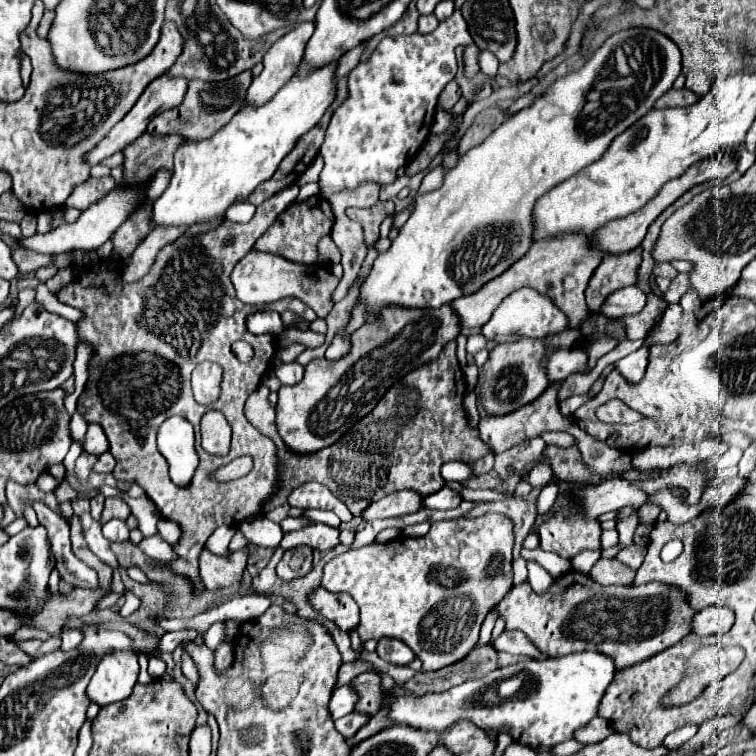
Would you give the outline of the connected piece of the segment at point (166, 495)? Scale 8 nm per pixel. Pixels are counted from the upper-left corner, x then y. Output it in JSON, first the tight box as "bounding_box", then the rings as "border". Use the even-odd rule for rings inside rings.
{"bounding_box":[58,184,317,594],"border":[[[292,184],[292,186],[288,186],[288,188],[284,188],[284,190],[280,190],[280,192],[276,192],[272,198],[268,198],[266,202],[262,202],[258,208],[256,208],[256,214],[254,214],[254,218],[248,222],[248,224],[236,224],[236,222],[230,222],[230,220],[226,220],[226,222],[222,222],[216,230],[210,230],[210,232],[206,232],[206,234],[200,234],[200,236],[194,236],[194,238],[188,238],[188,236],[180,236],[176,242],[172,242],[172,244],[168,244],[168,246],[164,246],[160,252],[158,252],[158,256],[156,256],[156,262],[154,262],[154,266],[152,266],[152,270],[140,280],[140,282],[136,282],[136,284],[118,284],[116,282],[116,274],[118,274],[118,266],[116,266],[116,262],[110,262],[110,260],[104,260],[104,262],[100,262],[98,266],[92,266],[92,268],[88,268],[86,270],[86,276],[82,274],[82,276],[78,276],[70,286],[66,286],[64,290],[60,290],[58,292],[58,298],[62,300],[62,302],[66,302],[66,304],[70,304],[70,306],[74,306],[74,308],[80,308],[80,310],[84,310],[86,312],[86,318],[82,320],[82,322],[78,322],[78,332],[82,332],[82,340],[88,340],[88,342],[92,342],[92,346],[94,346],[94,356],[92,356],[92,360],[90,360],[90,378],[88,378],[88,382],[86,382],[86,392],[78,398],[78,408],[80,408],[80,412],[84,414],[84,418],[86,418],[86,422],[98,422],[102,428],[104,428],[104,432],[106,432],[106,436],[108,436],[108,442],[110,442],[110,452],[114,454],[114,458],[116,458],[116,468],[114,468],[114,476],[116,478],[120,478],[120,480],[134,480],[134,482],[138,482],[144,490],[146,490],[146,494],[148,494],[148,498],[156,504],[156,508],[160,510],[160,514],[166,518],[166,520],[172,520],[172,522],[176,522],[178,526],[180,526],[180,530],[182,530],[182,534],[180,534],[180,542],[176,544],[176,546],[172,546],[172,550],[174,550],[174,554],[176,554],[176,558],[172,560],[172,562],[166,562],[166,566],[174,572],[174,574],[178,574],[178,576],[184,576],[184,578],[188,578],[190,582],[192,582],[192,586],[194,586],[194,592],[196,594],[202,594],[204,592],[204,584],[202,584],[202,580],[200,580],[200,572],[198,572],[198,556],[200,556],[200,552],[202,552],[202,548],[204,548],[204,542],[208,540],[208,536],[216,530],[216,526],[238,526],[240,522],[244,522],[246,518],[252,518],[252,516],[258,516],[258,514],[262,514],[264,512],[264,502],[268,502],[268,498],[272,498],[272,494],[276,494],[278,492],[278,488],[280,488],[280,474],[282,474],[282,466],[280,466],[280,460],[278,460],[278,450],[276,450],[276,444],[270,440],[270,438],[264,438],[254,426],[248,426],[248,420],[244,418],[244,404],[246,404],[246,400],[248,400],[248,394],[252,394],[258,386],[260,386],[260,380],[262,380],[262,374],[266,372],[266,368],[268,368],[268,362],[270,362],[270,358],[272,358],[272,354],[274,354],[274,340],[272,340],[272,336],[270,334],[264,334],[264,336],[254,336],[254,334],[250,334],[248,330],[246,330],[246,324],[244,324],[244,320],[246,320],[246,316],[250,314],[250,312],[256,312],[260,309],[265,309],[276,311],[279,314],[289,310],[297,315],[304,317],[305,320],[308,322],[312,322],[317,318],[316,313],[308,306],[304,306],[304,302],[300,302],[298,298],[284,298],[284,300],[280,300],[280,302],[272,302],[269,305],[265,306],[252,306],[252,304],[244,304],[244,302],[240,302],[238,298],[236,298],[236,292],[234,292],[234,286],[232,286],[232,282],[230,282],[230,272],[232,272],[232,268],[236,266],[236,262],[240,260],[240,258],[244,258],[246,256],[246,252],[252,248],[252,244],[268,230],[268,226],[272,226],[274,224],[274,218],[278,216],[278,214],[282,214],[294,200],[296,200],[296,194],[298,194],[298,186],[296,184]],[[236,340],[246,340],[246,342],[250,342],[252,344],[252,348],[254,348],[254,358],[252,358],[252,362],[248,362],[248,364],[242,364],[242,362],[238,362],[236,360],[236,356],[232,354],[232,350],[230,350],[230,342],[236,342]],[[204,360],[210,360],[210,362],[224,362],[224,380],[222,380],[222,390],[220,390],[220,398],[216,400],[216,402],[212,402],[212,406],[202,406],[202,404],[198,404],[196,400],[194,400],[194,396],[192,396],[192,388],[190,388],[190,374],[192,374],[192,370],[194,370],[194,366],[196,364],[200,364],[200,362],[204,362]],[[208,410],[220,410],[224,416],[226,416],[226,420],[228,420],[228,424],[232,426],[232,446],[230,446],[230,452],[226,454],[226,456],[212,456],[212,454],[208,454],[202,446],[200,446],[200,418],[208,412]],[[170,416],[182,416],[182,418],[186,418],[192,426],[194,426],[194,430],[196,430],[196,450],[198,450],[198,456],[200,456],[200,466],[198,466],[198,470],[196,470],[196,474],[194,474],[194,480],[192,480],[192,484],[188,486],[188,488],[178,488],[178,486],[174,486],[172,484],[172,480],[170,480],[170,476],[168,476],[168,462],[166,462],[166,458],[160,454],[160,450],[158,450],[158,446],[156,446],[156,432],[158,432],[158,428],[160,428],[160,424],[164,422],[164,420],[168,420]],[[238,456],[252,456],[254,458],[254,468],[246,474],[246,476],[242,476],[242,478],[238,478],[238,480],[230,480],[230,482],[220,482],[220,480],[216,480],[216,478],[212,478],[212,474],[218,470],[218,468],[222,468],[222,466],[226,466],[226,464],[230,464],[234,458],[238,458]]]}

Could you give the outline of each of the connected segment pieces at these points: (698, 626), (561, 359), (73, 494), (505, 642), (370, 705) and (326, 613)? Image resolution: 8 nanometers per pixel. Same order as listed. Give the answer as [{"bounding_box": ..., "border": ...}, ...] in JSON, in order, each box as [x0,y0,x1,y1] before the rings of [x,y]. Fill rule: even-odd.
[{"bounding_box":[690,606,734,636],"border":[[[708,606],[694,614],[690,630],[700,636],[722,636],[727,633],[734,622],[734,614],[730,608],[722,606]]]},{"bounding_box":[546,348,586,382],"border":[[[582,348],[554,350],[546,360],[546,372],[550,382],[568,378],[574,372],[586,372],[586,352]]]},{"bounding_box":[54,481,82,501],"border":[[[63,481],[59,487],[54,490],[54,494],[58,501],[74,501],[78,496],[82,496],[80,493],[72,489],[66,481]]]},{"bounding_box":[494,630,544,658],"border":[[[504,630],[496,640],[494,640],[494,648],[498,652],[510,652],[510,654],[526,654],[532,658],[544,658],[538,648],[520,632],[516,630]]]},{"bounding_box":[352,672,382,716],"border":[[[362,672],[352,680],[352,686],[356,686],[358,694],[356,712],[368,716],[376,714],[376,710],[380,710],[380,700],[382,700],[380,676],[376,672]]]},{"bounding_box":[308,586,358,632],"border":[[[318,586],[308,598],[312,608],[320,616],[336,622],[342,632],[350,632],[358,626],[358,604],[352,600],[350,594],[328,592],[324,590],[324,586]]]}]

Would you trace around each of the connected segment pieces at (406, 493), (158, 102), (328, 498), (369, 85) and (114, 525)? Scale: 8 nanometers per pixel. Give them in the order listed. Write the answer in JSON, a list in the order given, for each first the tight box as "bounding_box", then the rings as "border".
[{"bounding_box":[364,490,422,520],"border":[[[400,490],[396,494],[388,494],[388,498],[382,498],[378,502],[372,502],[368,510],[364,510],[364,520],[378,520],[378,518],[390,518],[390,516],[404,516],[412,514],[422,508],[422,496],[412,490]]]},{"bounding_box":[84,74,188,166],"border":[[[166,74],[160,76],[160,78],[156,78],[156,80],[142,92],[142,96],[140,96],[138,102],[132,106],[132,110],[106,134],[104,140],[100,140],[100,142],[96,144],[96,148],[92,148],[92,150],[84,156],[84,160],[88,162],[88,166],[96,166],[96,164],[100,164],[102,160],[106,160],[108,156],[112,156],[114,152],[120,152],[120,150],[124,150],[128,144],[132,144],[140,134],[144,134],[144,130],[146,130],[148,122],[154,118],[154,114],[160,114],[160,112],[170,110],[170,108],[176,108],[176,106],[182,102],[182,98],[184,98],[184,94],[186,94],[186,86],[188,86],[188,82],[186,82],[184,78],[170,78],[170,76],[166,76]]]},{"bounding_box":[288,482,354,522],"border":[[[308,482],[304,486],[298,486],[288,496],[288,504],[290,506],[296,506],[296,508],[322,508],[322,510],[332,510],[342,522],[350,522],[354,518],[350,514],[348,506],[344,506],[344,502],[340,502],[336,496],[332,496],[332,492],[328,490],[328,486],[318,484],[318,482]]]},{"bounding_box":[318,8,472,198],"border":[[[456,8],[454,14],[448,16],[444,22],[440,22],[440,26],[432,34],[414,32],[410,36],[384,38],[378,44],[378,48],[370,54],[370,58],[358,64],[354,72],[350,72],[352,78],[348,86],[348,98],[334,110],[326,130],[324,144],[320,148],[320,156],[324,160],[324,168],[318,180],[322,196],[330,198],[340,190],[354,190],[364,182],[376,182],[384,186],[396,180],[396,170],[400,166],[406,166],[412,160],[430,134],[438,96],[442,88],[454,78],[454,72],[456,72],[454,48],[458,44],[464,46],[468,42],[472,42],[468,34],[468,24],[464,22],[460,8]]]},{"bounding_box":[102,518,130,542],"border":[[[112,518],[110,522],[106,522],[106,524],[102,526],[102,532],[104,532],[104,536],[106,536],[110,542],[126,542],[126,540],[128,540],[128,534],[130,534],[130,528],[128,528],[126,520]]]}]

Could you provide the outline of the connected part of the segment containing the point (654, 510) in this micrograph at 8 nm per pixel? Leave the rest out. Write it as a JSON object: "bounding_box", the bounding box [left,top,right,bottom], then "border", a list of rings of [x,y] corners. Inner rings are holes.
{"bounding_box":[638,504,660,524],"border":[[[644,504],[638,510],[638,522],[642,522],[642,524],[654,524],[656,518],[658,518],[658,514],[660,514],[660,508],[658,506]]]}

